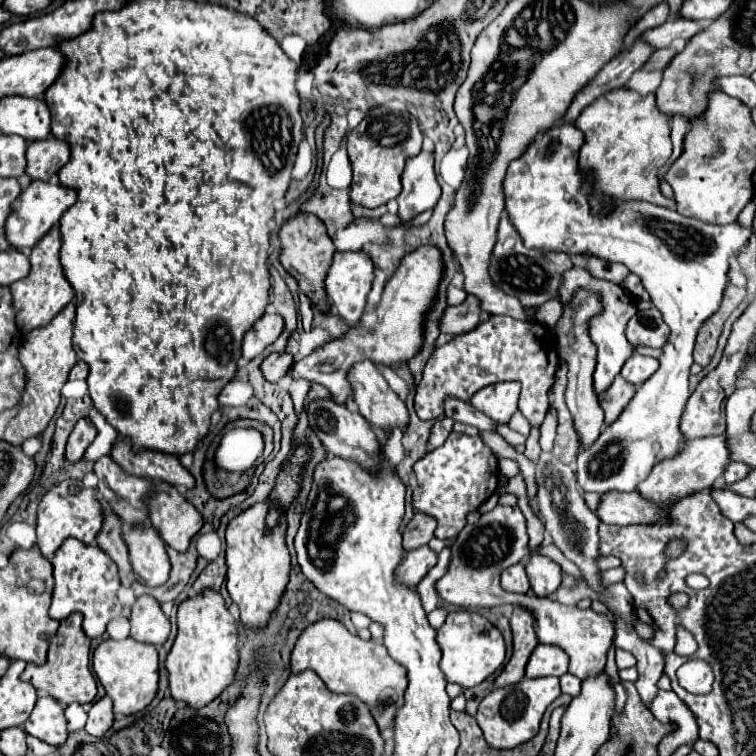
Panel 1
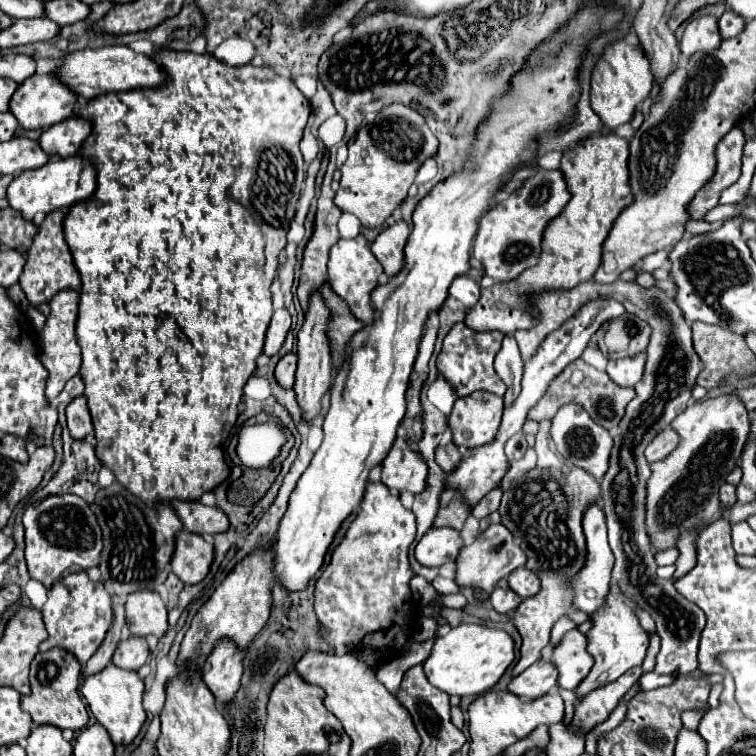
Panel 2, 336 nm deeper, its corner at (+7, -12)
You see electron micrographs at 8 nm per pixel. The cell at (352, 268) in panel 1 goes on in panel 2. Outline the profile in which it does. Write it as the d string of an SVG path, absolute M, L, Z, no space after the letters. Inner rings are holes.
M358 234L352 240L338 240L330 250L328 260L328 282L332 290L342 296L342 300L348 304L350 312L360 320L362 324L372 322L372 304L370 304L370 292L378 286L378 280L382 276L382 264L374 258L370 252L370 244L362 234Z

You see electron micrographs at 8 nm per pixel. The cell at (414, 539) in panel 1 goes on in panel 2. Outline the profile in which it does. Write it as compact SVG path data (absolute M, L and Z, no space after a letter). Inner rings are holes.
M444 490L440 494L440 508L438 508L438 516L434 520L434 528L448 526L448 528L460 530L468 516L470 516L468 504L464 504L464 500L460 500L460 496L456 496L456 492Z

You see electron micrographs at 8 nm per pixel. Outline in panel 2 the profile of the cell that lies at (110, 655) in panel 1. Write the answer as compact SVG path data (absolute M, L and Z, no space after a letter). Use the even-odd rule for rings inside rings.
M108 664L104 670L86 676L82 686L82 696L86 698L86 704L90 706L96 720L108 730L114 744L130 744L138 736L146 720L146 712L142 708L144 680L138 676L138 672Z

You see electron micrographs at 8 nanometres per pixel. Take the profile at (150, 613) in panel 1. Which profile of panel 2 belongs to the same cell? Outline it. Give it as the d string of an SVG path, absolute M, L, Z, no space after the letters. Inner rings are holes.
M132 636L118 644L118 648L112 656L112 662L126 670L138 670L140 666L144 666L148 662L148 658L150 658L150 648L148 648L146 638Z

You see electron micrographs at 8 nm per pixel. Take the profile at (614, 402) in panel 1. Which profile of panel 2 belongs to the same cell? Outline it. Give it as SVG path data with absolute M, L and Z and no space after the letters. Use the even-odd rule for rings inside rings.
M582 358L574 360L572 364L568 364L548 386L546 396L540 398L538 403L528 413L528 418L534 421L552 420L560 406L564 404L582 404L588 414L604 428L612 430L618 426L618 422L624 418L624 410L630 404L630 400L636 396L634 388L620 388L618 384L614 384L610 380L610 376L606 372L596 370L594 366L586 364ZM536 412L536 414L534 414Z

